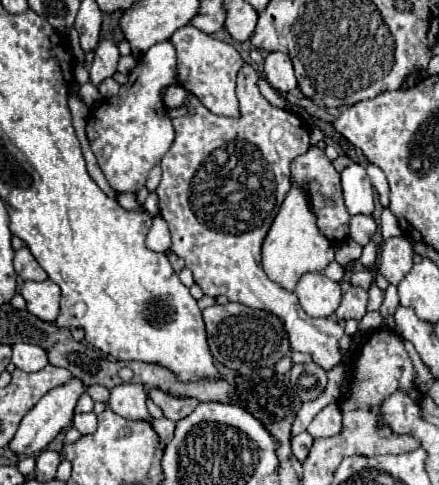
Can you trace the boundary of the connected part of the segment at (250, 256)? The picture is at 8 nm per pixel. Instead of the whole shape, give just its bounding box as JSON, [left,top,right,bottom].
[156,64,342,370]

